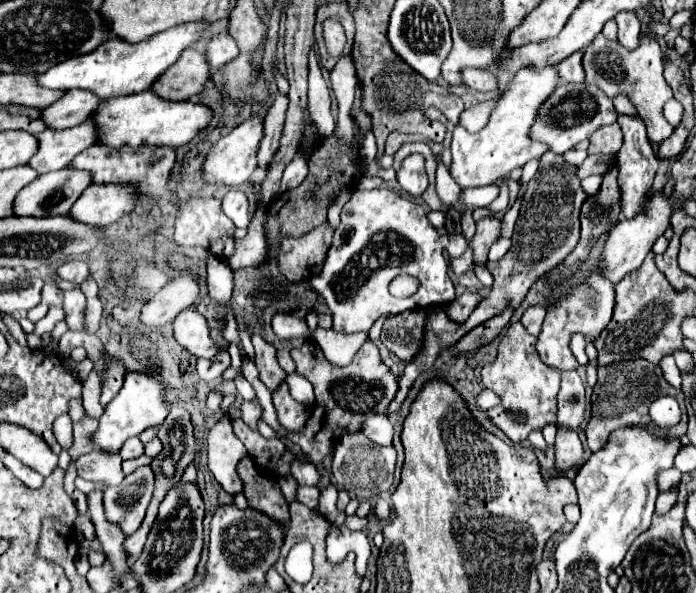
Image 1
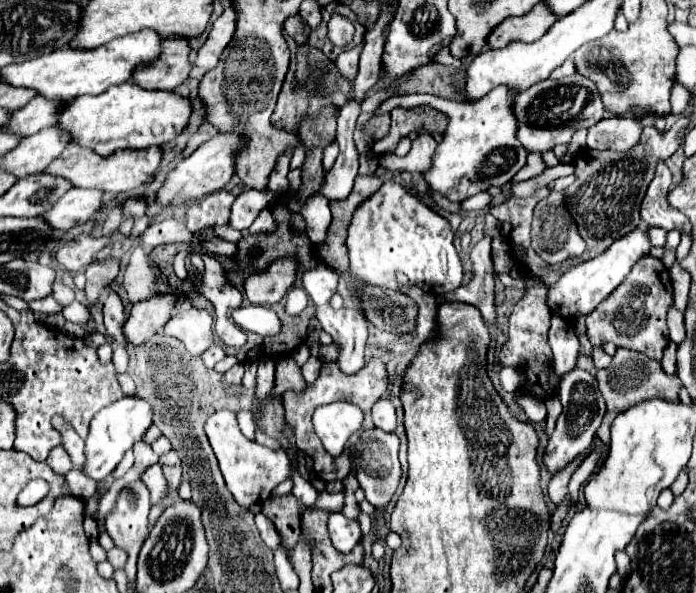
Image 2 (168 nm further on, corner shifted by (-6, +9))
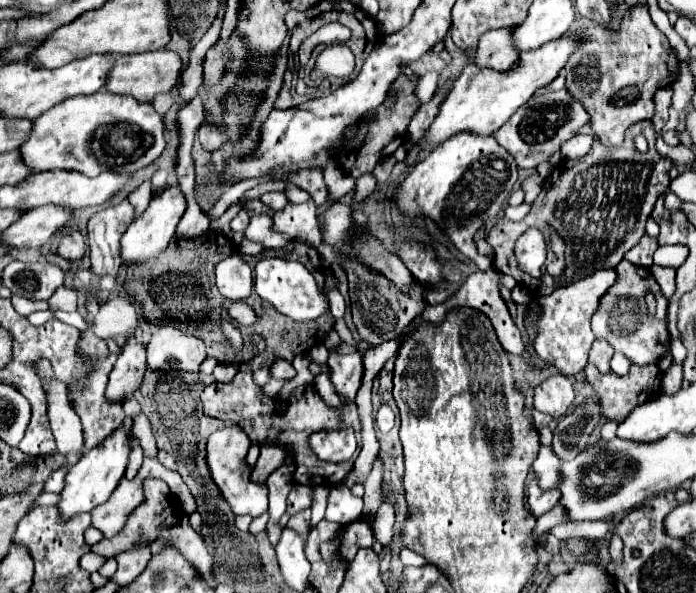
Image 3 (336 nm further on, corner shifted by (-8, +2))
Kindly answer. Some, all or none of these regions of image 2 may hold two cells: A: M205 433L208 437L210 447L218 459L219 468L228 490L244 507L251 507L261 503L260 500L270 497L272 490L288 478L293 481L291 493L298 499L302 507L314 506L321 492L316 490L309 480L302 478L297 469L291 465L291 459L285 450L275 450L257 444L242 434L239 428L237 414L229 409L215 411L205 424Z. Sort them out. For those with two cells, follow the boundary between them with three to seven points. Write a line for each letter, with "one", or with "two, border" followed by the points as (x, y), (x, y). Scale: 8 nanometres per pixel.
A: one

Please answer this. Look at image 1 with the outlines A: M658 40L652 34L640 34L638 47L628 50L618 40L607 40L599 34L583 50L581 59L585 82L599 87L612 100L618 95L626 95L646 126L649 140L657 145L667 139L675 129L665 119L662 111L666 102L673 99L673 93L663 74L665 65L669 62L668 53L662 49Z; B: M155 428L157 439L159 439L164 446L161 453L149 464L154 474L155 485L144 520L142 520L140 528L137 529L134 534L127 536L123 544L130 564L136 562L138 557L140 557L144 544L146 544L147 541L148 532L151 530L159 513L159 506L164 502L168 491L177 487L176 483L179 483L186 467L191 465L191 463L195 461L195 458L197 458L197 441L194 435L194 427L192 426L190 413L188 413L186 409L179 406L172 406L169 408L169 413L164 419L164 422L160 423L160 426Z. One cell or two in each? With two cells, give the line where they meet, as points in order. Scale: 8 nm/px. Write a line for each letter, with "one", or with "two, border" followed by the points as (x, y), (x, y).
A: one
B: one

